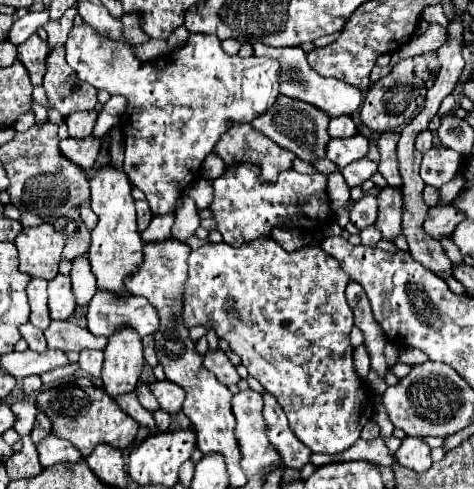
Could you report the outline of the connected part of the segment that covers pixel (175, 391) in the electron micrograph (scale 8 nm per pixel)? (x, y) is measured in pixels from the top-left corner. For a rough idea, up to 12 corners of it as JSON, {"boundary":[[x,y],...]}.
{"boundary":[[168,380],[152,382],[152,394],[168,414],[180,412],[186,392]]}

